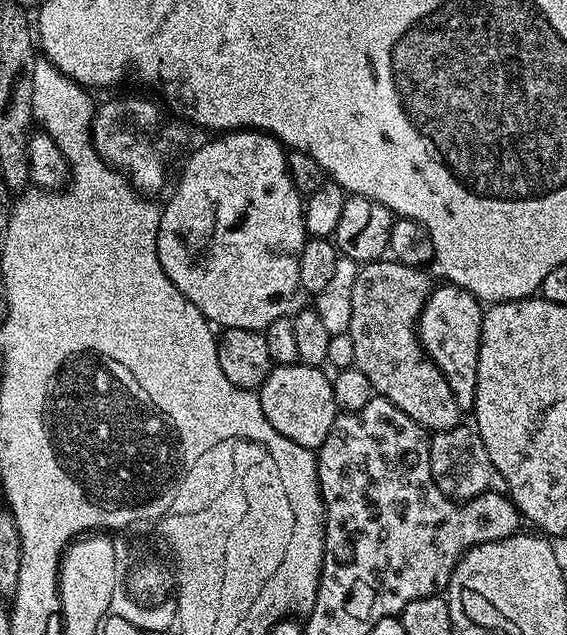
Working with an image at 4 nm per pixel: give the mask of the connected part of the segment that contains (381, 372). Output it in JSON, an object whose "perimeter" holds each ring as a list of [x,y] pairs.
{"perimeter":[[[380,258],[362,265],[357,282],[353,282],[353,318],[349,331],[353,338],[354,367],[359,368],[365,378],[369,378],[372,393],[393,402],[397,410],[409,414],[413,422],[434,434],[460,427],[461,413],[453,398],[453,390],[449,390],[449,382],[445,382],[439,367],[428,358],[419,344],[419,315],[433,287],[433,281],[425,273],[423,268],[405,266],[390,258]]]}

